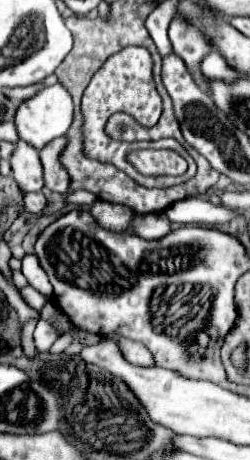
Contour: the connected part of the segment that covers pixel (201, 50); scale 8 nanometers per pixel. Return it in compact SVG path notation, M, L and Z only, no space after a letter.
M178 17L170 23L168 37L172 41L174 53L186 63L194 81L200 85L202 91L206 91L210 95L210 81L206 81L206 77L200 71L202 57L206 57L212 51L210 45L206 45L206 37L202 37L202 33L194 33L194 29L190 29L190 25L182 25L182 21L178 21Z

